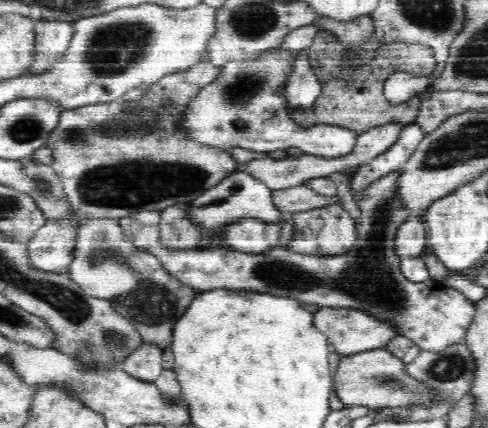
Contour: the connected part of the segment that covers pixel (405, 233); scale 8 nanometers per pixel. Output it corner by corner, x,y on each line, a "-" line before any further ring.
422,216
410,217
399,228
396,250
402,258
423,256
428,249
426,224

